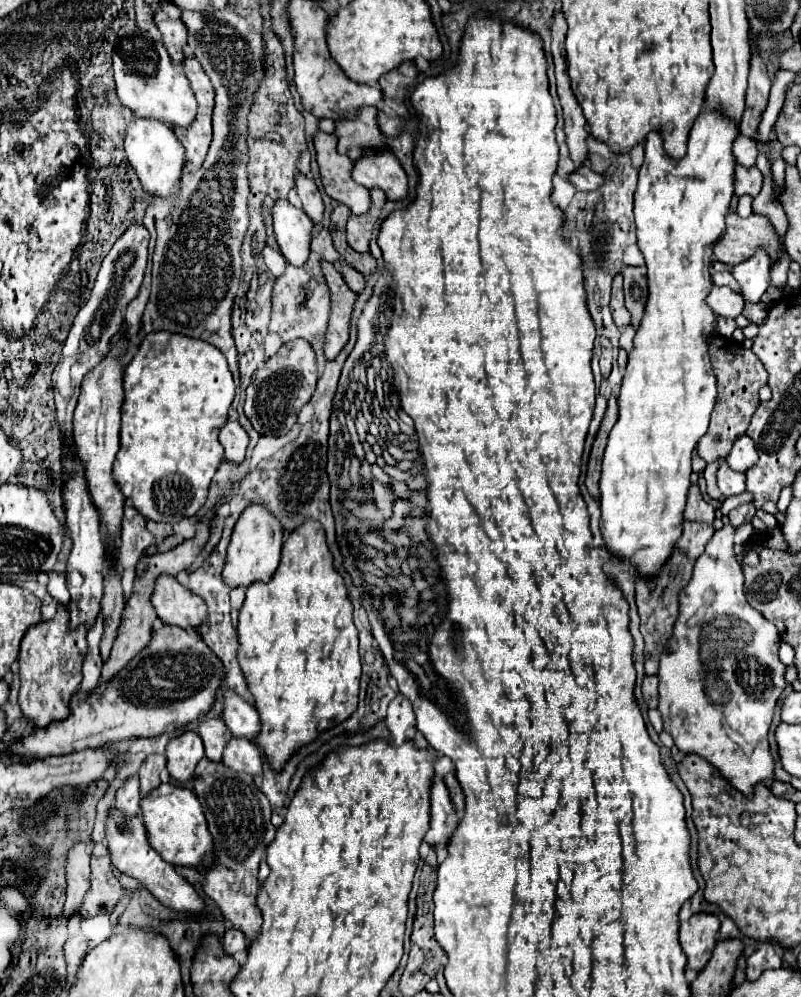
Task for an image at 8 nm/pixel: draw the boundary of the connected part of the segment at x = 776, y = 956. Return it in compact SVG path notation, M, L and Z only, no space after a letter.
M761 943L761 947L747 959L747 981L755 981L765 969L781 967L781 951L775 945Z

